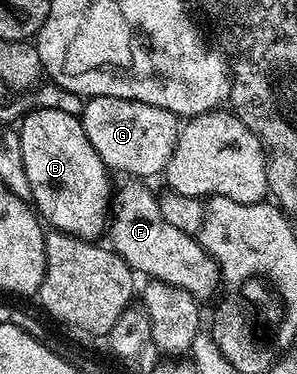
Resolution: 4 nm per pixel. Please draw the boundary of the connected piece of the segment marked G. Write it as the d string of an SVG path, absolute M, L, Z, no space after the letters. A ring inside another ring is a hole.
M96 96L85 99L80 115L82 127L88 136L92 148L104 160L106 169L111 172L119 170L122 174L135 174L135 179L150 180L153 174L161 175L166 169L168 160L176 148L178 131L180 129L179 115L168 112L165 108L156 108L152 104L144 104L136 100L120 100L116 96Z

